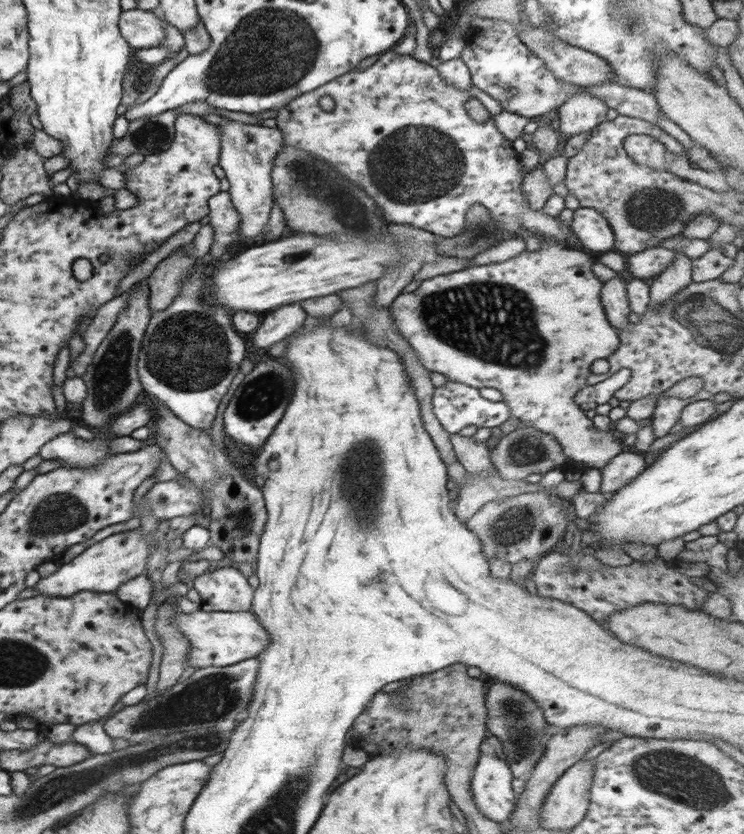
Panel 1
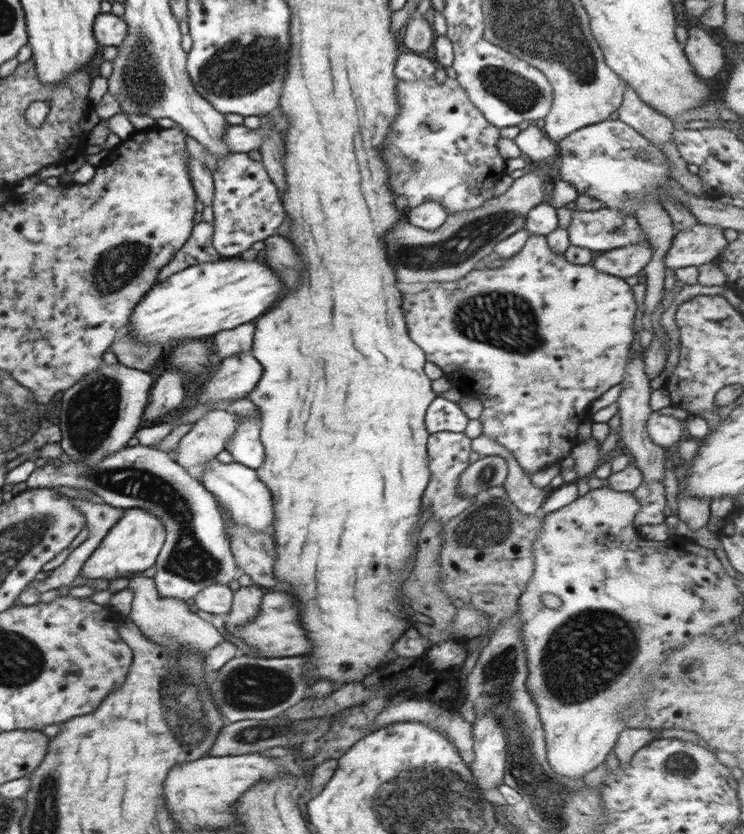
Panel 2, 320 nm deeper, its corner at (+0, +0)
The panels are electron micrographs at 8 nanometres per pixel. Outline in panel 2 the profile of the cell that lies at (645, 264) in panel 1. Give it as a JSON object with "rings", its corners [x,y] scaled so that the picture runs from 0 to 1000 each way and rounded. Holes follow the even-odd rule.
{"rings":[[[940,266],[927,275],[907,278],[894,318],[909,324],[957,315],[977,293],[970,272]]]}

